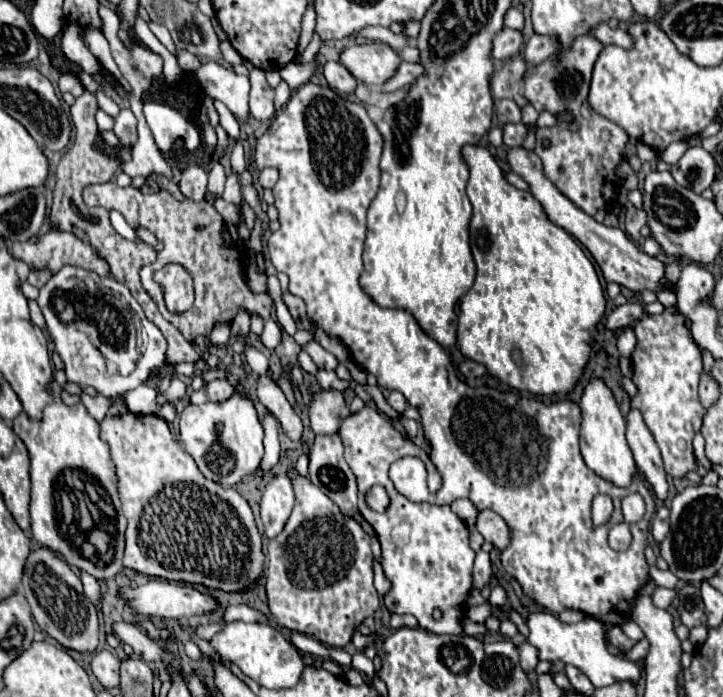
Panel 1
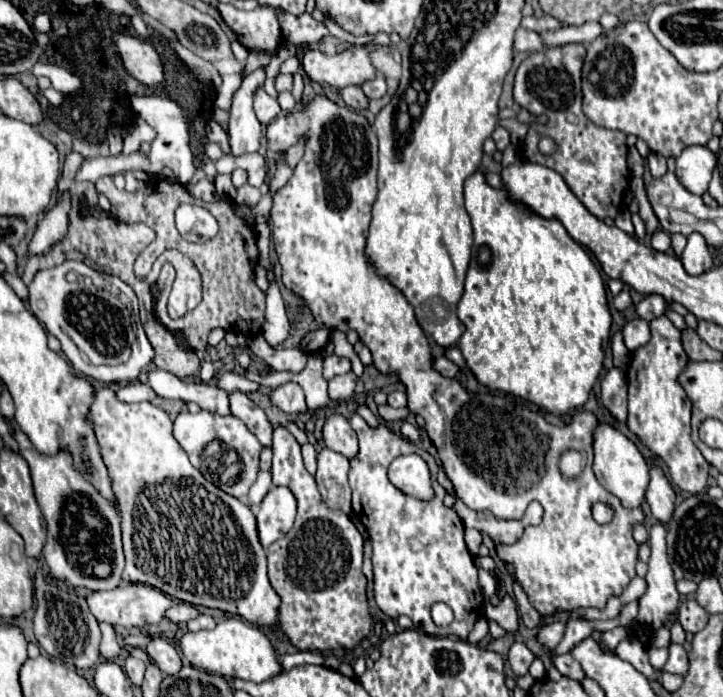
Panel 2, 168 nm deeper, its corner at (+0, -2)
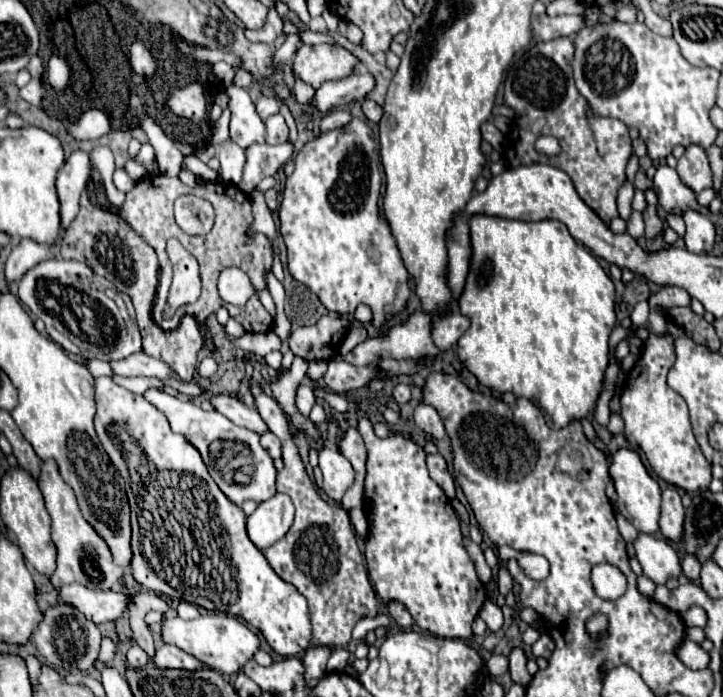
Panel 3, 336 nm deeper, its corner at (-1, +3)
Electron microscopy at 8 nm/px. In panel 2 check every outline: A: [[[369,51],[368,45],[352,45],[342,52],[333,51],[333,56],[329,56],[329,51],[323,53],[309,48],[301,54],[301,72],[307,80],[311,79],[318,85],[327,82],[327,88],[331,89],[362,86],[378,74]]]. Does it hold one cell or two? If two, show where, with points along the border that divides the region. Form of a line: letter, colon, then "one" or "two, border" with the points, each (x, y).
A: one

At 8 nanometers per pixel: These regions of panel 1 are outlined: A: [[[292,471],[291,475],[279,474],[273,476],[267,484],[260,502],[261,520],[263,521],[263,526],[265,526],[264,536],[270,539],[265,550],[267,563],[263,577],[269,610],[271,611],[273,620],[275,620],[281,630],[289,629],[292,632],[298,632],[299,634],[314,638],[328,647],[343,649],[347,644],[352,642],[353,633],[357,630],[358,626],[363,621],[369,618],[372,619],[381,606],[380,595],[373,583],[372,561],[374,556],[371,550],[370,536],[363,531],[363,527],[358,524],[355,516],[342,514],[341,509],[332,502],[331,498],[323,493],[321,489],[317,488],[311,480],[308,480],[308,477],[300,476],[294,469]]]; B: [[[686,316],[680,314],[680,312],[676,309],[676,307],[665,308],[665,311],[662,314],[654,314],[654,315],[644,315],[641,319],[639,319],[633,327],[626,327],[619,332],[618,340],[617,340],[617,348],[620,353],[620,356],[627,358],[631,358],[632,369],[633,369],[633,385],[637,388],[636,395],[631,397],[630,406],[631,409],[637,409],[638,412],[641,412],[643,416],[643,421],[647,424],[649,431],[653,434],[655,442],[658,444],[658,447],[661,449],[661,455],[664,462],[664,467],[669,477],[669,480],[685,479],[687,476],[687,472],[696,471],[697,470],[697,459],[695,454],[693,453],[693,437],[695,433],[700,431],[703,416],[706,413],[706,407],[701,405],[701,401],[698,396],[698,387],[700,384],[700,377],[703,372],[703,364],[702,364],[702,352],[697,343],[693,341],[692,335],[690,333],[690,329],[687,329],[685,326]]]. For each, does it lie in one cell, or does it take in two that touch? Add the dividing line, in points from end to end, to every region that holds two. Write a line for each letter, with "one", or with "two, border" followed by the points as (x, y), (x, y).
A: two, border (290, 475), (295, 499), (293, 509), (281, 531), (270, 539)
B: two, border (633, 327), (632, 330), (636, 338), (636, 344), (630, 356)

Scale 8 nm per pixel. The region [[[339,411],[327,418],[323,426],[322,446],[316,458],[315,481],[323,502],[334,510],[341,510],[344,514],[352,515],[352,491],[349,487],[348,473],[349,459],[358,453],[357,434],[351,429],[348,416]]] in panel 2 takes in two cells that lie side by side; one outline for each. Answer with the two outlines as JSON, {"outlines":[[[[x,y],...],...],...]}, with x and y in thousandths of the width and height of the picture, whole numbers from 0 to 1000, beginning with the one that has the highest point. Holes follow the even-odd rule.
{"outlines":[[[[469,590],[452,600],[447,611],[445,640],[452,641],[479,657],[495,650],[494,623],[485,615],[481,597]]],[[[444,640],[437,657],[436,690],[447,720],[462,732],[487,739],[487,704],[483,699],[483,659]]]]}

